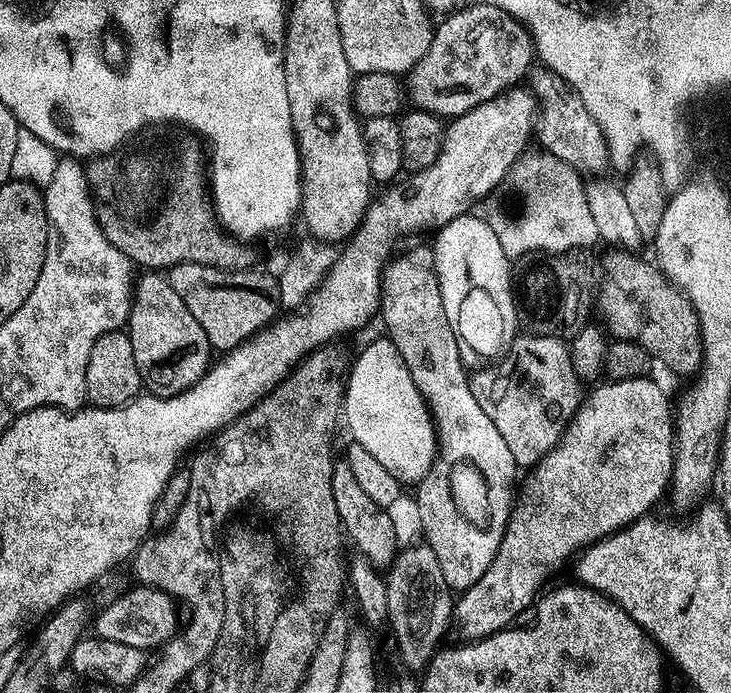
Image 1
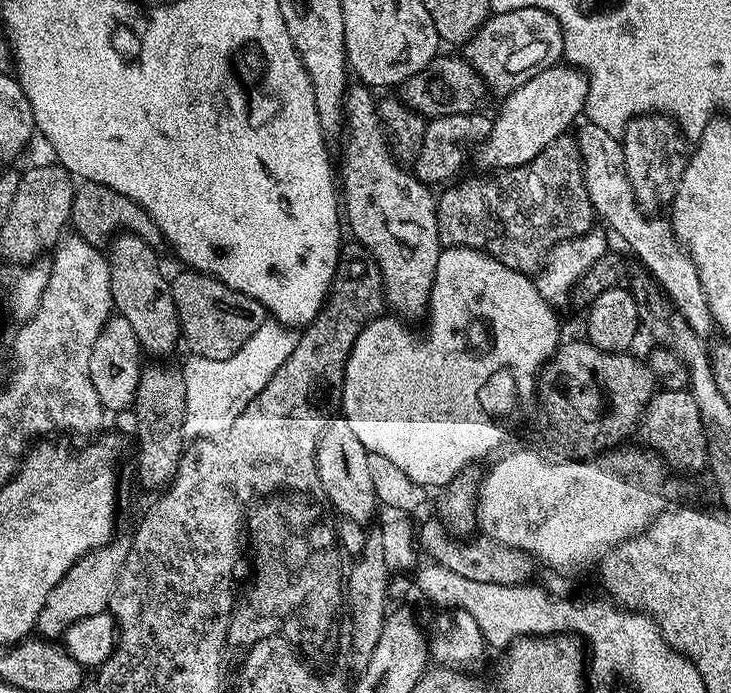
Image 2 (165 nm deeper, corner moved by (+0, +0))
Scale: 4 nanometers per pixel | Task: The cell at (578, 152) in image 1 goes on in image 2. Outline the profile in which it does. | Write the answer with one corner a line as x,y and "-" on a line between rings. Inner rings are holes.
584,122
579,125
580,132
575,133
576,144
580,148
580,161
584,167
584,181
586,182
586,194
590,194
592,211
597,217
600,216
624,239
624,244
634,252
638,259
644,263
645,268
660,283
665,294
672,299
675,311
689,324
690,327
701,337
707,337
708,331
713,331
712,311
708,305
706,294
702,290
702,282
698,278
698,270
694,266
691,256
684,250
684,245
674,234
671,219
656,214
649,218
644,209
636,205
634,190
630,186
630,178
626,174
626,162
624,161
624,145
617,137
611,136
601,127

